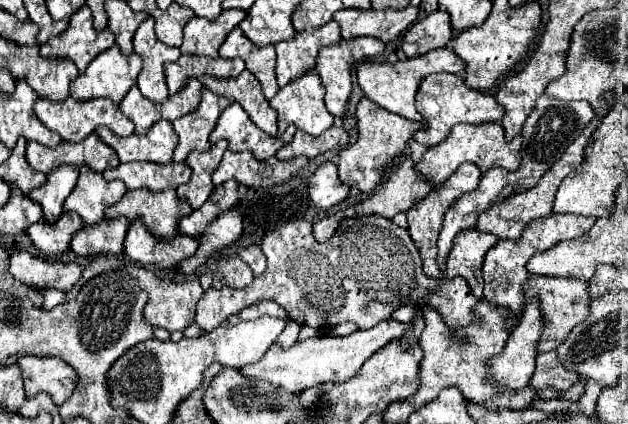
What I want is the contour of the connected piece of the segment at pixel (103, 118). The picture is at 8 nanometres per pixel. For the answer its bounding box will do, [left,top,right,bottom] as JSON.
[34,96,134,142]

